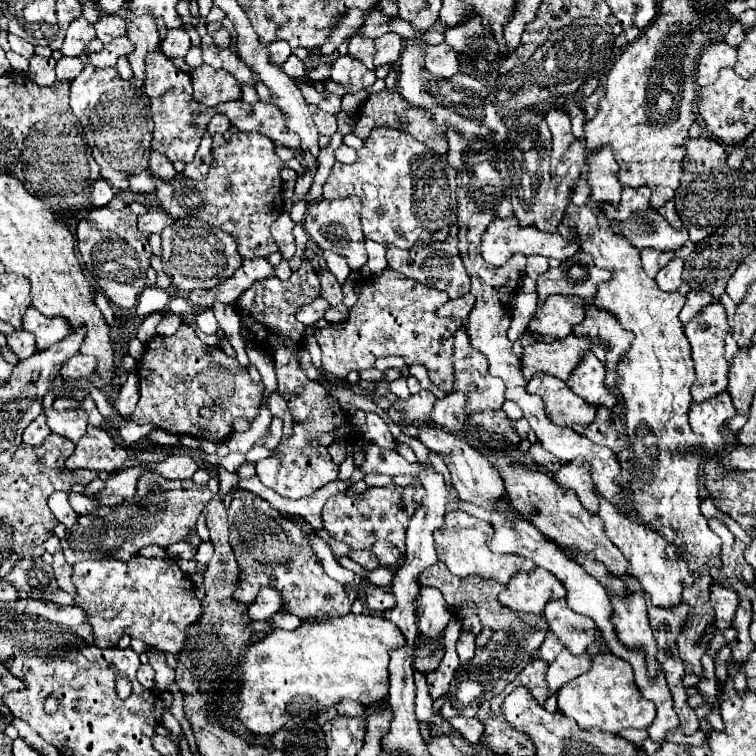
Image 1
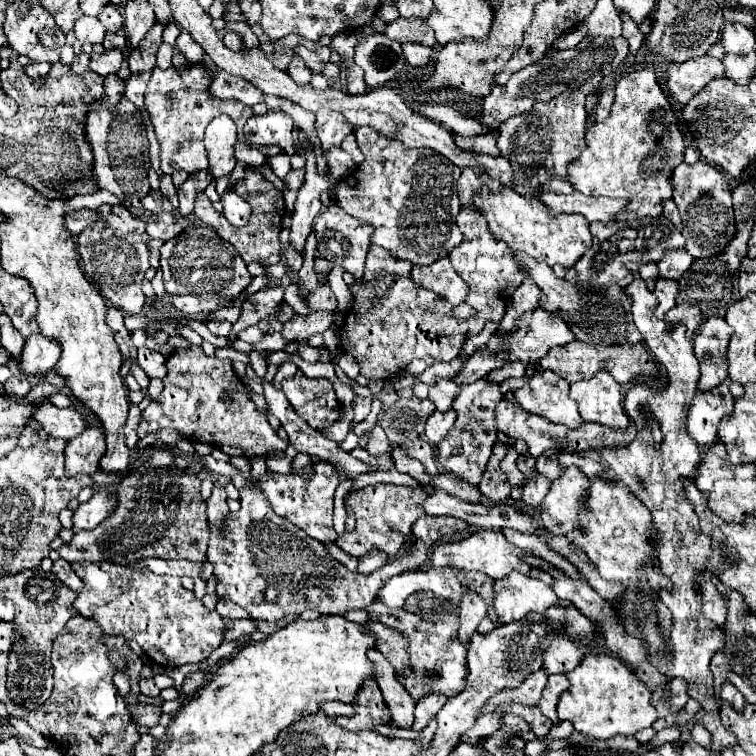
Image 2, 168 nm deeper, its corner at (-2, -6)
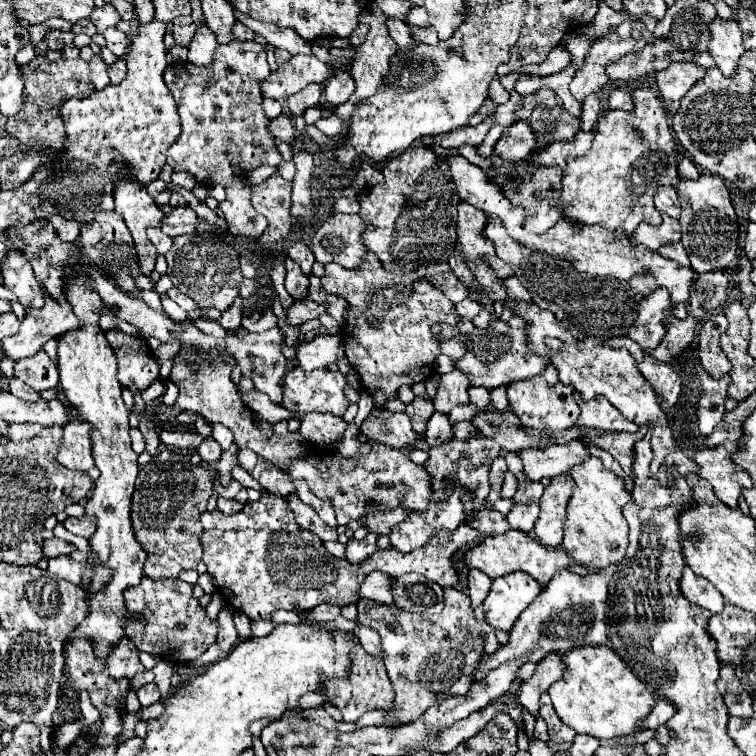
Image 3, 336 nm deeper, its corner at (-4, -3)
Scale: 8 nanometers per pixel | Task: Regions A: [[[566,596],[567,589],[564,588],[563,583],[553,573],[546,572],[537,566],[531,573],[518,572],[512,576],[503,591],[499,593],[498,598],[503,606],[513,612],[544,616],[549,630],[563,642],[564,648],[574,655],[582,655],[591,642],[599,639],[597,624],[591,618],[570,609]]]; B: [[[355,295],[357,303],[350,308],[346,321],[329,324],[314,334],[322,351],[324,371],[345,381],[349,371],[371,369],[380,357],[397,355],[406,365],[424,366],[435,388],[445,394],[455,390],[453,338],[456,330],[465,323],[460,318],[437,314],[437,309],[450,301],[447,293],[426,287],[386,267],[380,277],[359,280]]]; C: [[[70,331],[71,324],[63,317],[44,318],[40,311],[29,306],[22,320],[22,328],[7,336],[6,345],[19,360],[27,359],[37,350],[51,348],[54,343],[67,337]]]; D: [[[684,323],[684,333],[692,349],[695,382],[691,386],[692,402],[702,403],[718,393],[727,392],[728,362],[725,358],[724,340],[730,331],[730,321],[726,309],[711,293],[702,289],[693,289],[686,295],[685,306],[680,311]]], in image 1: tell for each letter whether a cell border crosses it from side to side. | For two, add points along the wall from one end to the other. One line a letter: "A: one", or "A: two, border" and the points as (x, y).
A: two, border (565, 598), (551, 598), (544, 605), (542, 614)
B: one
C: two, border (22, 328), (35, 338), (35, 345), (38, 349)
D: two, border (714, 300), (703, 306), (684, 324)

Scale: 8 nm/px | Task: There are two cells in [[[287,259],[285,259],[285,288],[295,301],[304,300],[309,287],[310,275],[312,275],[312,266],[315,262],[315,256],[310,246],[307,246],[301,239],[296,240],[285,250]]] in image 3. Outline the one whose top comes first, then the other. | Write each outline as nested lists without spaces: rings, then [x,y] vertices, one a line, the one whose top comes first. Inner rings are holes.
[[[296,240],[294,244],[287,246],[285,253],[286,256],[295,260],[295,263],[299,264],[304,275],[307,275],[308,277],[312,275],[311,268],[316,259],[310,246],[307,246],[303,240]]]
[[[289,257],[285,259],[285,268],[287,270],[285,276],[285,288],[287,288],[287,292],[289,292],[295,301],[304,300],[309,287],[308,276],[304,275],[299,264]]]

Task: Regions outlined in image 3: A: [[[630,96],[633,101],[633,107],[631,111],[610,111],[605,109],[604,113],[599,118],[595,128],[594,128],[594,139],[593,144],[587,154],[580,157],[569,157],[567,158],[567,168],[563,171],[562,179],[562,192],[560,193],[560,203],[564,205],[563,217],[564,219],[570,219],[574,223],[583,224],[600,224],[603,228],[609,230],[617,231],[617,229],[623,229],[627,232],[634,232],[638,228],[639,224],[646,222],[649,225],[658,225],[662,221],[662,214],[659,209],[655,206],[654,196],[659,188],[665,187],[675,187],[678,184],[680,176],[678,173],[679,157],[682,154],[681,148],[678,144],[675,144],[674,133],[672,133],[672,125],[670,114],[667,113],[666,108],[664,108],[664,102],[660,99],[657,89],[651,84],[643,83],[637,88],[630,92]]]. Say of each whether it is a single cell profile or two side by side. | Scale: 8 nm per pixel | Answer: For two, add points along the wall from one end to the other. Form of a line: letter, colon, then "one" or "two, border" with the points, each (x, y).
A: one

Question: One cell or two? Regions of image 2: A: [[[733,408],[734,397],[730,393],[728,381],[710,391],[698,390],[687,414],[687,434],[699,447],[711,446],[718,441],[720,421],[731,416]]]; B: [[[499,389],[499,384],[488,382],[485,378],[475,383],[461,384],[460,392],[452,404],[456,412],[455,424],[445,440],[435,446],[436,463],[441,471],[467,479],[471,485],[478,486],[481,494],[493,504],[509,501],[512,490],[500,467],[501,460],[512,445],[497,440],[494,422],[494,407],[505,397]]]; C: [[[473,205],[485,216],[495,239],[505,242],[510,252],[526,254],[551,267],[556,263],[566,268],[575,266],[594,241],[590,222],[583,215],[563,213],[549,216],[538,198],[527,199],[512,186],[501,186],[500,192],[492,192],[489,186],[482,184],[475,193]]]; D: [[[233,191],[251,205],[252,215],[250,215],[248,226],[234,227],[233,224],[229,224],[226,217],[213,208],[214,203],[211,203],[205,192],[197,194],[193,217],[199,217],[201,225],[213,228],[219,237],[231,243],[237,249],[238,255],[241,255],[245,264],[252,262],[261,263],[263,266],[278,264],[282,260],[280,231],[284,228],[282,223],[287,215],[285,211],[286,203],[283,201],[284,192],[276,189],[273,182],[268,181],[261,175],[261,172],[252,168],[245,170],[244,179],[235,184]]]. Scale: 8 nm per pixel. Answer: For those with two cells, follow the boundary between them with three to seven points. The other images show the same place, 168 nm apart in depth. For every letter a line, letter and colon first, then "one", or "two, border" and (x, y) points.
A: one
B: two, border (498, 441), (492, 446), (491, 454), (485, 464), (478, 486)
C: one
D: one

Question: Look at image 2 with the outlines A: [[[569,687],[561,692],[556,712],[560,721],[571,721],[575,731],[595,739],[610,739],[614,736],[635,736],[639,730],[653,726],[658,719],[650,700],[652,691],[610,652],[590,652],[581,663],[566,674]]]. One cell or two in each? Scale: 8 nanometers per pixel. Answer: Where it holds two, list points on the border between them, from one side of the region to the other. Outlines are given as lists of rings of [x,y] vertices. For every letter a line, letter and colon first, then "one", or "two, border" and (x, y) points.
A: one

